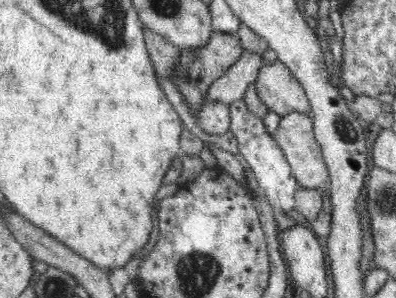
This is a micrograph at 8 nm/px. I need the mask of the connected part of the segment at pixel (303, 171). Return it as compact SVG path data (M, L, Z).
M299 112L282 116L274 132L274 141L289 162L299 187L320 189L327 181L327 170L323 151L312 131L311 118Z

